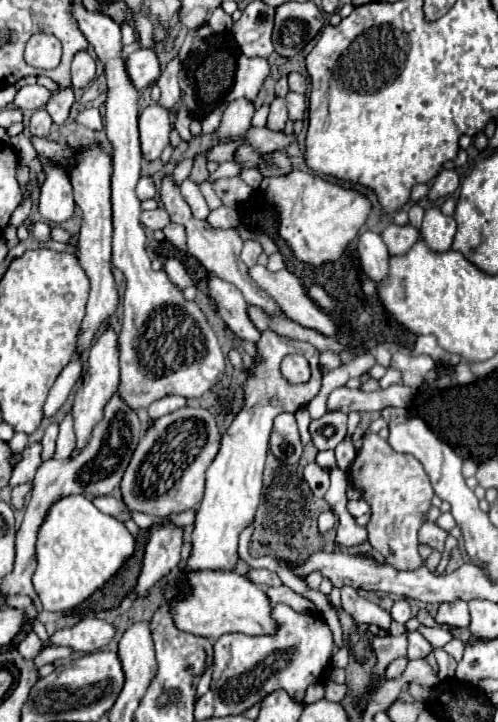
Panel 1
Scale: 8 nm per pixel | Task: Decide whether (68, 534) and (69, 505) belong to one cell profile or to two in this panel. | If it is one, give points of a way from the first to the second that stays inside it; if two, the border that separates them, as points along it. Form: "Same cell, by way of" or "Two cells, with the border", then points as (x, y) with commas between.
Same cell, by way of (68, 520)

